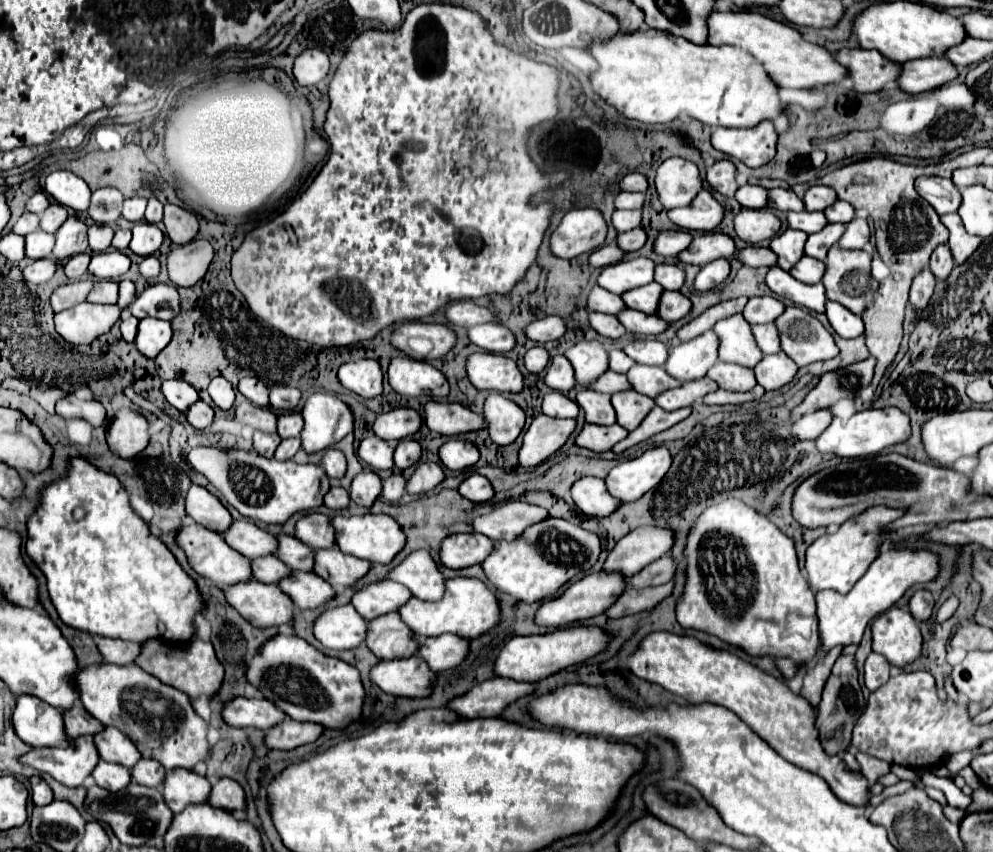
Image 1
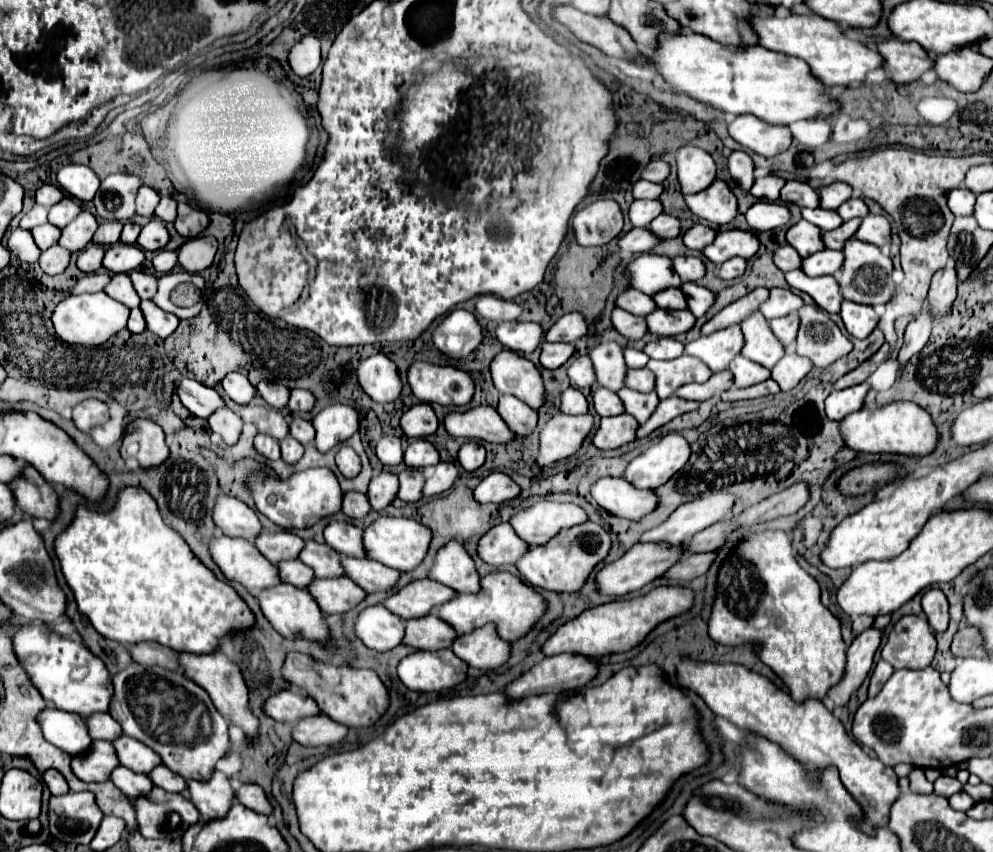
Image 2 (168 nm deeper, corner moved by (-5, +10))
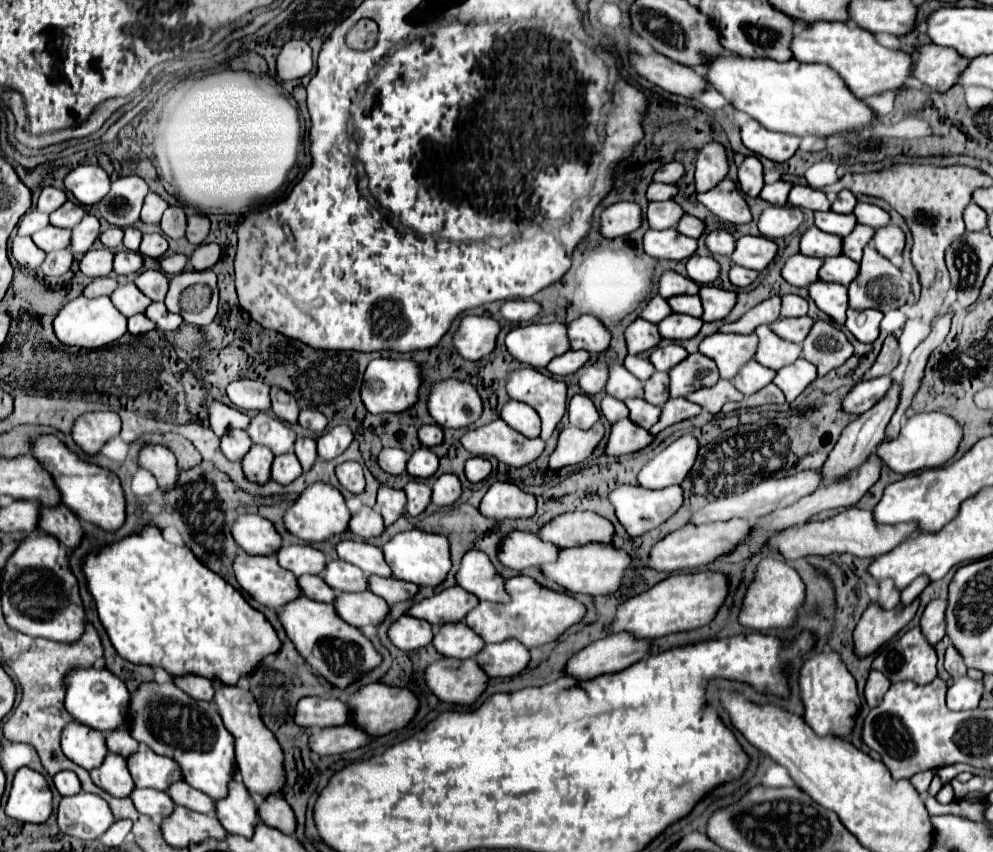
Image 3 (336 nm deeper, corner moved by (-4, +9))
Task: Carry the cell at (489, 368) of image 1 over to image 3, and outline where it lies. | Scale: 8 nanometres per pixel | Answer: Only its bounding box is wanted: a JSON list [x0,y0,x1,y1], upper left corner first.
[506,366,568,440]

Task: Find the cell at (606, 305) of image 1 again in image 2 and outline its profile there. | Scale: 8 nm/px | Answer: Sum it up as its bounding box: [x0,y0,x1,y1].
[615,287,657,315]

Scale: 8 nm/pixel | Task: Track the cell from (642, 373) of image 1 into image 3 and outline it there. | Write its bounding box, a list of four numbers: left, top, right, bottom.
[670,352,718,398]

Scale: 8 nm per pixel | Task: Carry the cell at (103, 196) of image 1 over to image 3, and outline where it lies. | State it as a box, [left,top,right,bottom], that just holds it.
[98,176,148,226]

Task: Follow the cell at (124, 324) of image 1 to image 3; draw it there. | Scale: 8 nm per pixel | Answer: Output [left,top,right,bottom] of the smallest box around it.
[128,314,156,336]

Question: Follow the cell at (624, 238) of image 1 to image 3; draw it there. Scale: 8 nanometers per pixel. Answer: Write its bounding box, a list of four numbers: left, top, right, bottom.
[678,214,706,238]

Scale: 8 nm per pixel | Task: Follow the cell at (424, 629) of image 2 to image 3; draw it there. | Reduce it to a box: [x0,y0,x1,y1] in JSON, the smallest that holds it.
[432,622,484,660]

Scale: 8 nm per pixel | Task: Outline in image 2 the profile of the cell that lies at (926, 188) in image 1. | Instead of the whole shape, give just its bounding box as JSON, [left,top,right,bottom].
[947,187,975,215]

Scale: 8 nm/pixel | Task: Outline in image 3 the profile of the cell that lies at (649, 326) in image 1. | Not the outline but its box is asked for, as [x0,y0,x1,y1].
[658,314,702,340]

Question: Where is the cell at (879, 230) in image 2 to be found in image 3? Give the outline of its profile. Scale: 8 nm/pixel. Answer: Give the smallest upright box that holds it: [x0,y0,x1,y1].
[872,226,906,258]

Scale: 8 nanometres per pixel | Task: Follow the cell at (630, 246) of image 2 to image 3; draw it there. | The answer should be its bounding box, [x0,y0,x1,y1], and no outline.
[644,230,698,260]

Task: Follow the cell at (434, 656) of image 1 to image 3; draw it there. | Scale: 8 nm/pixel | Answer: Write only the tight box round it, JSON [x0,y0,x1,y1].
[476,640,530,678]

